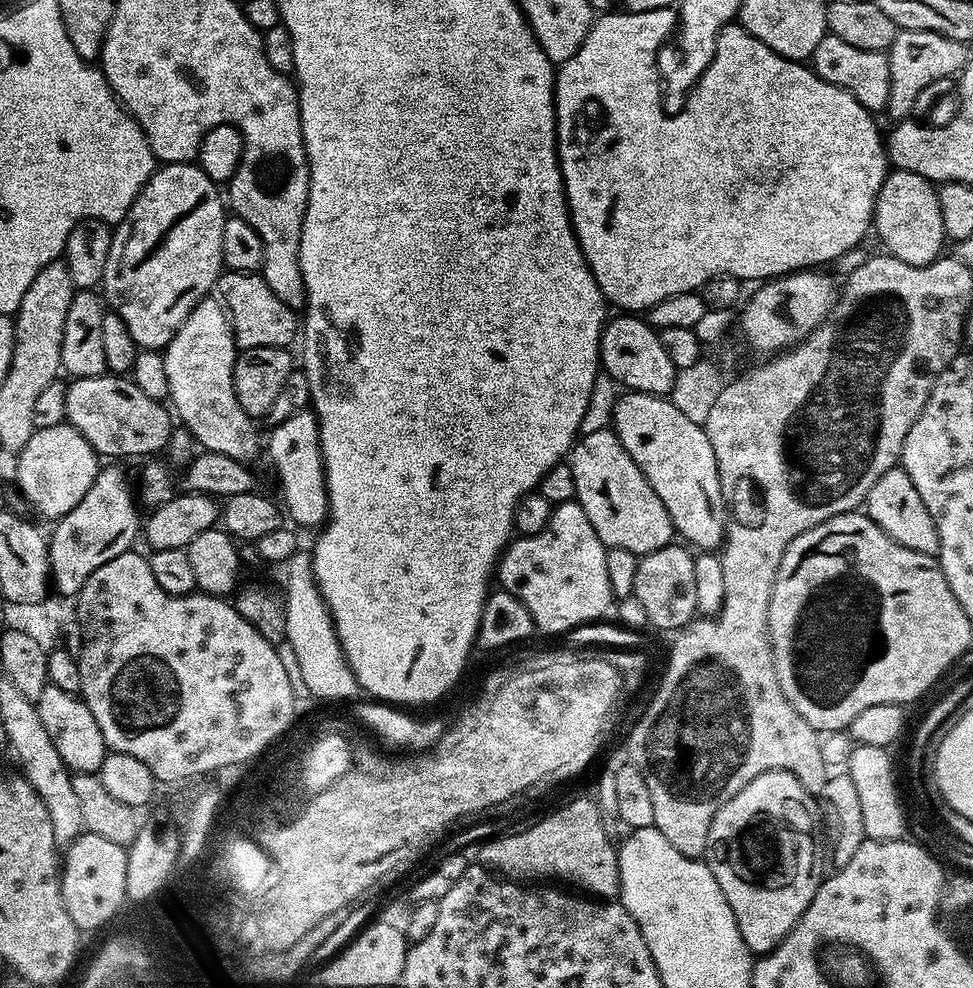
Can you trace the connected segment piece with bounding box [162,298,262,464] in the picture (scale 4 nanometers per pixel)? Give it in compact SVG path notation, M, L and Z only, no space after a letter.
M216 298L200 300L198 306L194 306L194 310L190 310L186 322L182 322L182 326L176 331L174 338L170 338L170 342L162 351L166 362L166 378L170 381L168 400L179 423L187 428L197 445L205 452L221 452L243 464L252 462L259 452L261 455L262 436L256 433L257 421L248 416L246 410L242 410L234 390L232 375L238 349L232 333L232 322L228 318L223 303Z

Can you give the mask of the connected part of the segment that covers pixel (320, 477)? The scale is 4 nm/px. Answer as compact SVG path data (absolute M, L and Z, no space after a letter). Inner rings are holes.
M305 410L298 414L291 415L281 424L275 425L271 429L272 433L266 436L266 456L272 459L272 464L276 467L276 476L280 479L280 496L283 511L286 513L293 525L297 529L313 528L319 529L328 518L328 491L324 481L324 459L320 453L320 427L316 421L316 413Z

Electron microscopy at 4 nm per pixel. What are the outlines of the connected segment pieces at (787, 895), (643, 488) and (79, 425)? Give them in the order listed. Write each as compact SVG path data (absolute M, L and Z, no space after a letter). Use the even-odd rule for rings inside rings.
M767 772L746 782L746 786L742 786L742 790L738 790L738 794L734 794L734 798L730 798L710 822L702 859L714 878L718 878L718 886L722 886L722 894L726 894L726 902L730 902L730 910L734 910L742 942L746 942L748 951L753 954L773 952L800 921L816 893L818 824L813 809L812 812L808 809L811 804L813 807L813 793L806 791L794 774Z
M600 428L597 432L586 433L587 431L585 431L572 446L570 463L574 470L575 501L582 506L582 510L586 510L586 518L590 518L590 526L594 526L594 534L598 534L605 549L630 550L638 557L650 554L654 550L662 550L674 540L670 514L666 514L666 506L662 506L662 498L658 498L658 494L654 494L650 482L646 482L646 478L640 467L634 462L634 458L630 458L630 454L626 454L615 431L605 428Z
M105 374L94 378L75 378L68 384L66 390L66 420L72 427L77 428L90 442L90 446L101 457L120 458L116 456L148 456L151 452L163 453L172 440L174 431L174 416L159 400L142 394L131 378L120 374Z

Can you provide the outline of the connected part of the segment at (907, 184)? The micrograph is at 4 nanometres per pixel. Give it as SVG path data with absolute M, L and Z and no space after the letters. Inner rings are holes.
M899 170L889 171L876 195L876 211L874 213L874 236L884 243L883 251L902 262L910 262L910 266L926 266L939 260L945 251L946 237L942 226L942 206L938 206L938 188L933 181L922 178L922 174L910 174Z

